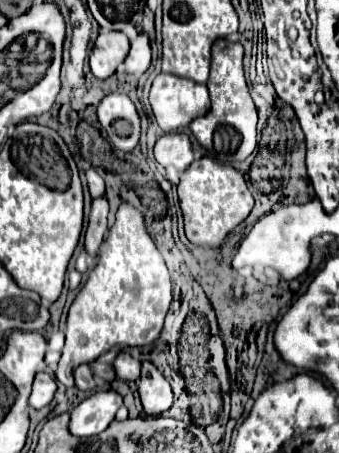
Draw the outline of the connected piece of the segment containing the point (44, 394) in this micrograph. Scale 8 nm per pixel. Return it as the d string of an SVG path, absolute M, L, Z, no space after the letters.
M39 371L33 379L33 391L31 391L31 397L29 397L29 405L33 409L43 409L45 405L51 403L55 389L57 389L55 379L49 373Z

